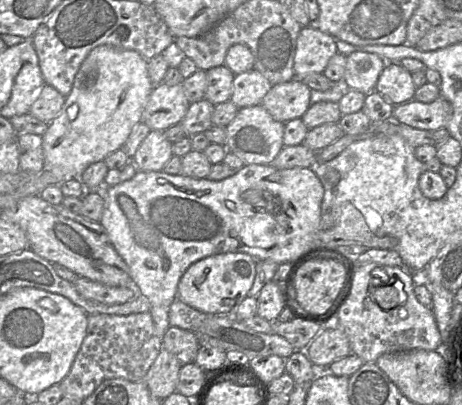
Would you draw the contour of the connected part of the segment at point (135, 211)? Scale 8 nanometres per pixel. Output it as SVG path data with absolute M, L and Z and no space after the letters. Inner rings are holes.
M245 164L234 175L219 181L171 175L162 170L138 170L129 180L114 186L102 186L104 209L99 223L126 263L132 286L149 300L156 335L162 339L170 326L169 309L178 297L178 283L188 267L200 259L226 252L242 252L256 260L292 264L316 249L346 251L346 246L326 246L318 238L323 196L323 185L310 167L280 169L271 164ZM250 188L265 190L265 207L255 207L244 201L242 194Z

